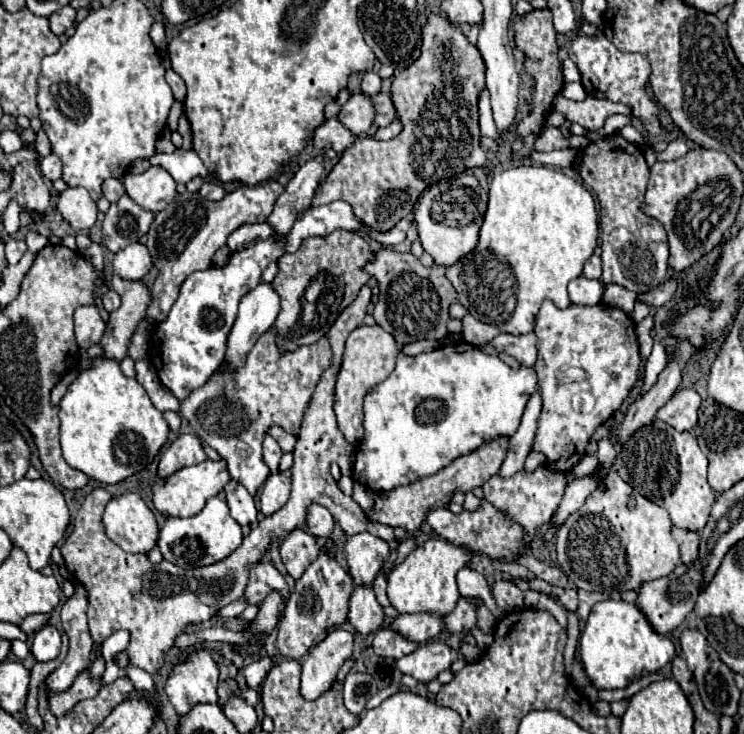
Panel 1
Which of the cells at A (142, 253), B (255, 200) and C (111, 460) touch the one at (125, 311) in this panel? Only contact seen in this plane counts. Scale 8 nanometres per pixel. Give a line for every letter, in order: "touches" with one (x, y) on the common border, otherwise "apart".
A: touches (125, 278)
B: touches (149, 304)
C: touches (111, 358)

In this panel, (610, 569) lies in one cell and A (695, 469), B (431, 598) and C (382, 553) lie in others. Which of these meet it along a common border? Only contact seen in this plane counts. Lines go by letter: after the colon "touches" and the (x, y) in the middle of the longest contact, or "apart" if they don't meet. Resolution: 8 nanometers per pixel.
A: touches (643, 495)
B: apart
C: apart

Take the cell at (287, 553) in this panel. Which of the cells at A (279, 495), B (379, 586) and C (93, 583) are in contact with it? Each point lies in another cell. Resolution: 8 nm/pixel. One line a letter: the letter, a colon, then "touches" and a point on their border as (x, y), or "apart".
A: apart
B: apart
C: touches (291, 531)

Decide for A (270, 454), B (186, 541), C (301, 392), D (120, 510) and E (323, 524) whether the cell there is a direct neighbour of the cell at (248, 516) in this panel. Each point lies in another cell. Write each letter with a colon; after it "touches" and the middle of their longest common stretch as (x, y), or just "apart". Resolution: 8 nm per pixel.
A: apart
B: touches (231, 514)
C: touches (243, 487)
D: apart
E: apart

